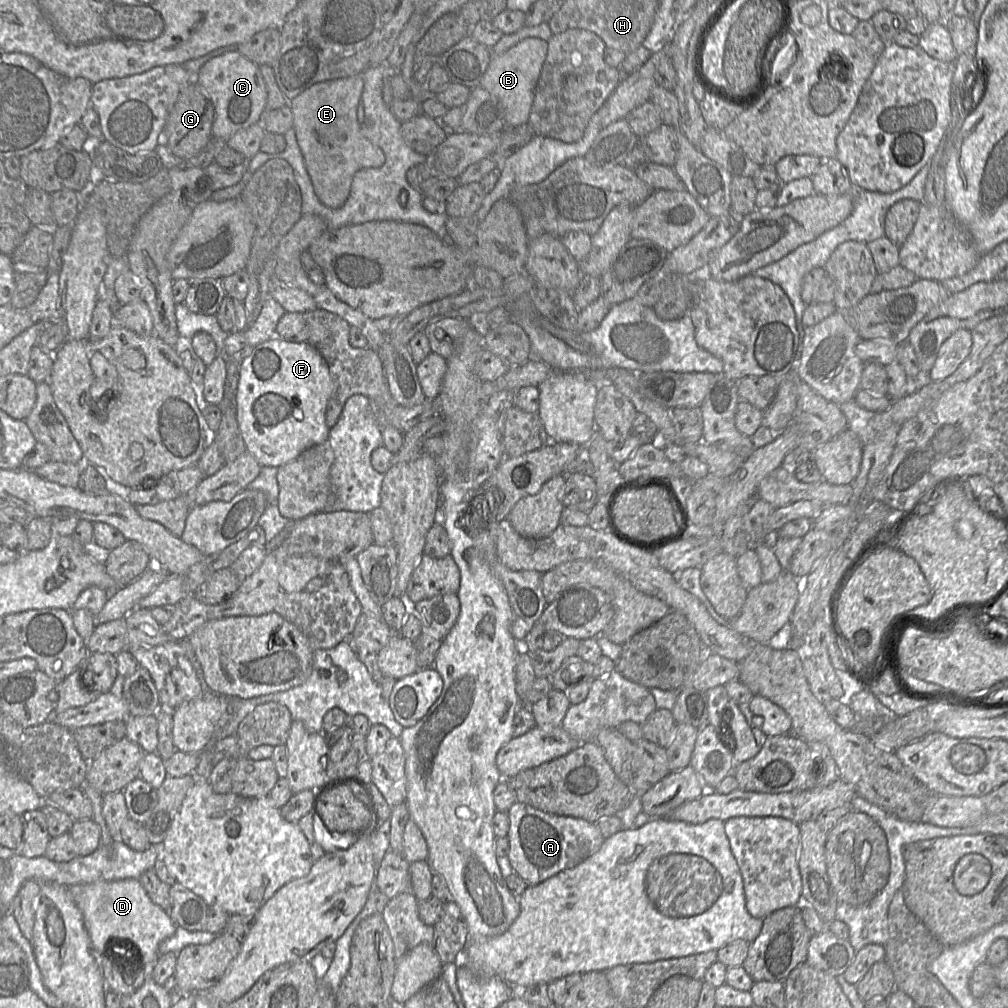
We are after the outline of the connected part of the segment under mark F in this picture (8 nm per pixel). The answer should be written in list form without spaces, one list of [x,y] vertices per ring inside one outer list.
[[[274,336],[272,339],[257,345],[253,351],[245,357],[239,365],[239,381],[236,392],[236,416],[245,442],[247,451],[263,466],[280,467],[295,460],[307,449],[326,442],[329,438],[330,429],[326,425],[326,407],[333,391],[333,382],[329,368],[321,354],[308,342],[289,342]]]

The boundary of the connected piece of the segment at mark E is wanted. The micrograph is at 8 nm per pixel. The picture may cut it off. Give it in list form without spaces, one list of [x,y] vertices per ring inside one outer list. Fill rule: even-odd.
[[[362,74],[322,81],[289,101],[293,128],[314,191],[320,201],[330,208],[344,205],[358,170],[380,167],[385,162],[384,152],[362,134],[357,119],[363,86]]]

